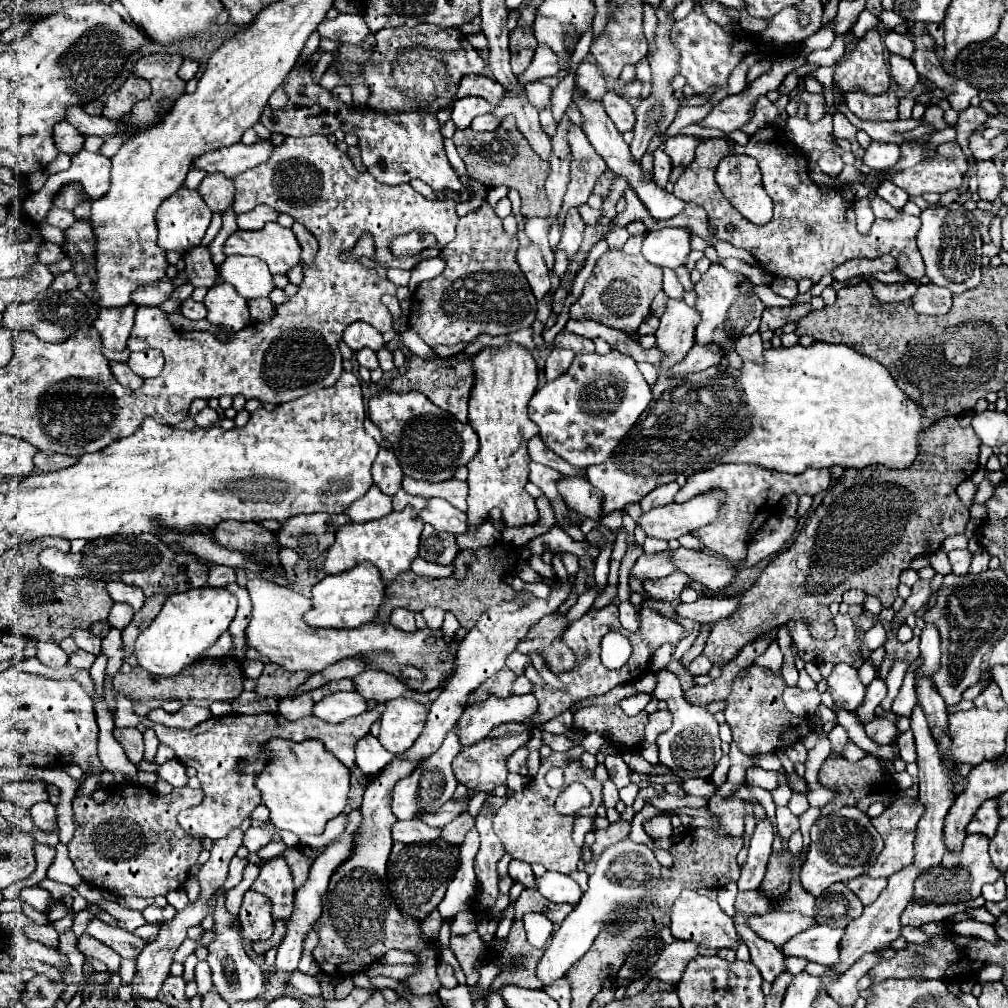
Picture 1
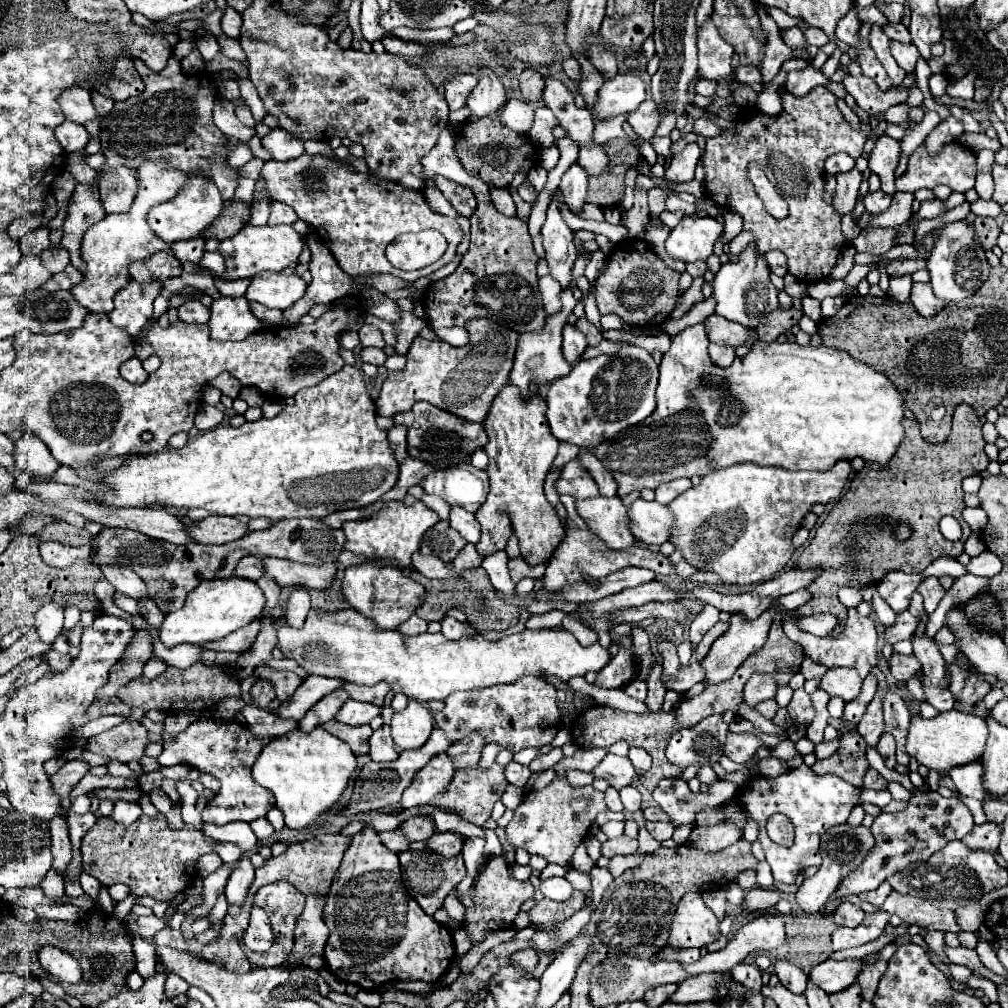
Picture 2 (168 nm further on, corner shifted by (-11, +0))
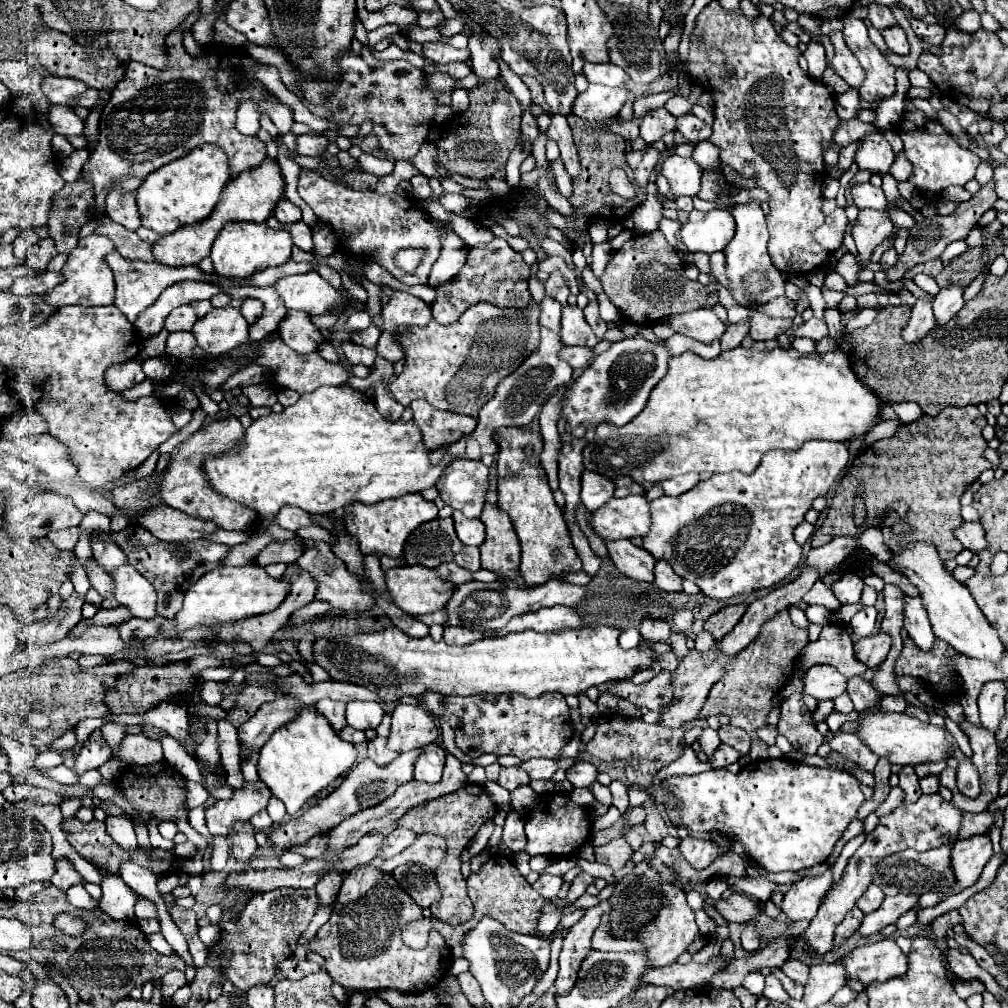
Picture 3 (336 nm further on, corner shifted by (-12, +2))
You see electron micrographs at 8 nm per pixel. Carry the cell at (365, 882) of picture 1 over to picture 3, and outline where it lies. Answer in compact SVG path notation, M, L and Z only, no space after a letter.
M363 864L359 868L349 870L343 876L343 884L337 894L337 902L333 906L331 918L327 924L319 928L317 940L311 944L311 950L321 954L325 958L325 968L329 976L339 982L345 990L401 990L401 992L423 992L427 988L433 988L437 982L441 982L447 974L447 968L451 966L453 954L447 948L443 936L437 930L429 932L429 944L423 950L413 950L401 940L401 928L411 924L413 920L423 920L423 910L399 888L399 884L393 880L393 874L383 872L379 868L373 868L369 864Z

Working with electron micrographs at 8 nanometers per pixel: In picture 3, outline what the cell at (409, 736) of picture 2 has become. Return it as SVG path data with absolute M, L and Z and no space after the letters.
M399 704L393 710L393 722L391 722L387 748L401 754L417 746L427 746L435 742L437 736L439 736L439 730L433 718L423 708L411 706L411 704Z

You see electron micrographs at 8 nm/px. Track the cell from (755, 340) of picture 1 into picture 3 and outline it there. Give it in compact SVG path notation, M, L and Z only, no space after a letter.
M711 308L693 310L687 314L679 314L679 316L667 316L667 318L653 324L653 332L661 340L679 332L679 334L685 334L693 340L705 342L705 344L719 340L725 334L725 330L727 330L727 324L723 324Z

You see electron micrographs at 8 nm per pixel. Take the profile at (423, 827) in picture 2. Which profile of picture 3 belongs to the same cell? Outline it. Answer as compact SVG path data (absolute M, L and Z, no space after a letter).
M395 828L389 836L387 836L387 844L381 848L381 858L391 858L395 854L399 854L401 850L405 850L409 844L415 842L415 832L407 830L407 828Z

